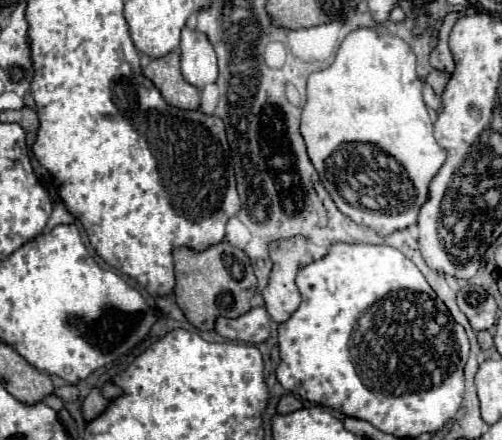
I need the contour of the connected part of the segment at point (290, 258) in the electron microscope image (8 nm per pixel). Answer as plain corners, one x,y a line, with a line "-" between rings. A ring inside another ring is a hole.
302,237
274,243
270,247
270,257
274,261
274,269
270,273
270,283
262,291
262,297
270,317
276,323
282,323
290,319
300,305
300,293
294,279
300,265
306,261
310,263
312,257
306,251
306,241

